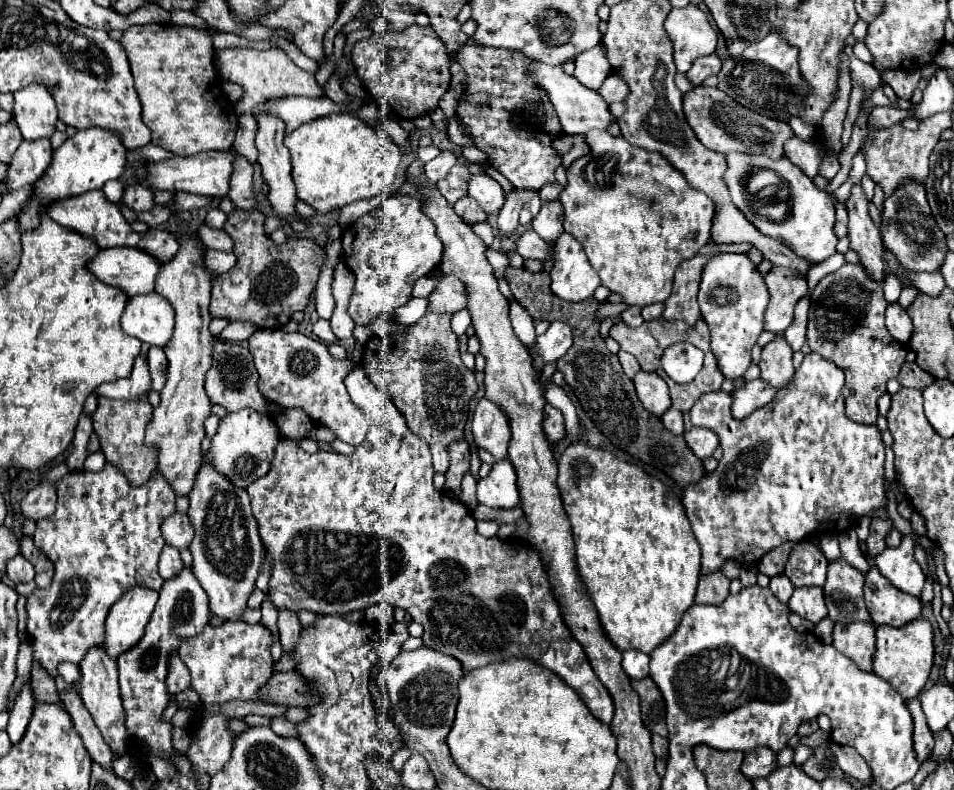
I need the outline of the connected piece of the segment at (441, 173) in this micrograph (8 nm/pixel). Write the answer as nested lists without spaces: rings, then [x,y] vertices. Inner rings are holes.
[[[441,151],[433,161],[427,161],[427,163],[425,163],[425,167],[423,167],[425,177],[427,177],[429,181],[437,183],[439,179],[443,179],[443,177],[449,173],[449,169],[451,169],[455,163],[457,163],[457,155],[455,155],[455,153],[451,153],[451,151]]]

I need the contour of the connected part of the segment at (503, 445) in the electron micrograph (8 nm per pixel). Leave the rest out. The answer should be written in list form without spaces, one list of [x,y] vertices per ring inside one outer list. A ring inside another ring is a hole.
[[[487,397],[479,399],[479,403],[475,407],[473,435],[475,435],[475,445],[493,453],[497,461],[507,457],[507,447],[509,447],[509,439],[511,439],[509,419]]]

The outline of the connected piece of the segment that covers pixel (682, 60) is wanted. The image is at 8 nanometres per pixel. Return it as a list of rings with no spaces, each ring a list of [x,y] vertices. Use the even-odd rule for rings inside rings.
[[[697,5],[671,9],[665,19],[665,31],[673,43],[673,61],[679,73],[687,73],[697,57],[711,55],[717,47],[717,31]]]

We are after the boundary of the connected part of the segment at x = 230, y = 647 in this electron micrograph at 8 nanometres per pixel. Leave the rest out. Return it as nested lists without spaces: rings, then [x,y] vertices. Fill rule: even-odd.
[[[245,621],[223,623],[219,627],[207,625],[195,639],[185,639],[179,645],[179,657],[191,671],[191,689],[199,693],[203,705],[221,705],[227,701],[261,701],[259,689],[273,675],[273,657],[271,657],[271,633],[261,625],[249,625]]]

